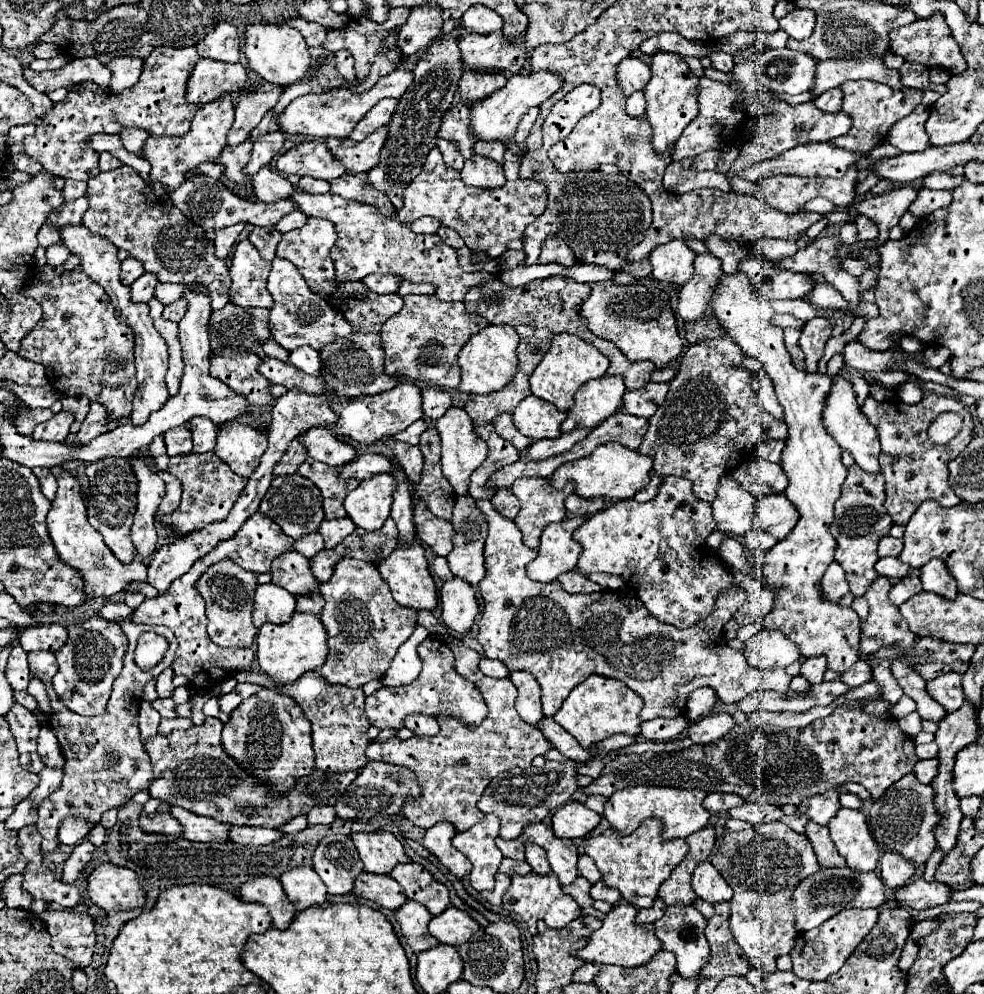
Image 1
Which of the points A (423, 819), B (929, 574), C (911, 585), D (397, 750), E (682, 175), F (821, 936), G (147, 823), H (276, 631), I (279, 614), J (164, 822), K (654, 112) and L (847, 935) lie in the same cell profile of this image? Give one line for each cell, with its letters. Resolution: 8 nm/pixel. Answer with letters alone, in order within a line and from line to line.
A D
B
C
E
F L
G J
H
I
K

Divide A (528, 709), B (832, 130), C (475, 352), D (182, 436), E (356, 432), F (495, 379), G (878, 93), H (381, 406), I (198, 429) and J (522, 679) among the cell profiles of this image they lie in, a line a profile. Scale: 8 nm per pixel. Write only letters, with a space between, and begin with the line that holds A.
A J
B
C F
D
E H
G
I

